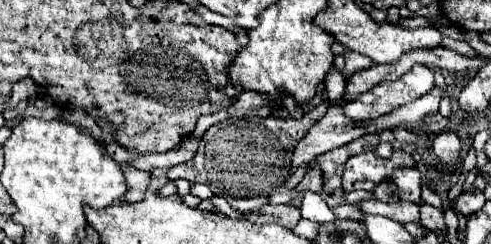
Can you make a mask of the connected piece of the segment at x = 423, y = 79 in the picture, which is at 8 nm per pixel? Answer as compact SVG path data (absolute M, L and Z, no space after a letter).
M414 65L406 75L396 81L378 83L374 89L358 95L344 105L344 115L352 121L374 119L390 113L398 105L406 105L434 87L434 75L424 65Z

